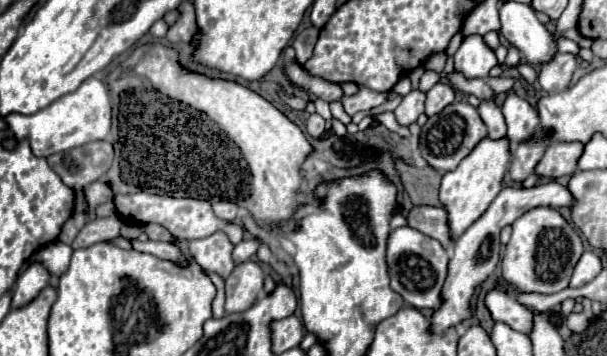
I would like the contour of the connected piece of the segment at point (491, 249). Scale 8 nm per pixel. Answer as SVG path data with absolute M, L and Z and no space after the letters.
M549 181L531 189L521 189L521 187L503 187L501 193L495 197L495 201L489 205L489 209L457 239L457 243L453 245L453 253L451 253L451 261L449 261L449 275L447 281L443 285L443 299L445 303L431 315L431 323L433 323L433 331L443 331L447 327L453 327L457 323L461 323L465 317L469 317L469 301L475 293L475 287L485 281L493 269L497 267L499 261L499 233L505 225L511 225L515 219L519 219L525 211L539 207L539 205L547 205L547 207L571 207L571 195L567 191L567 187Z

